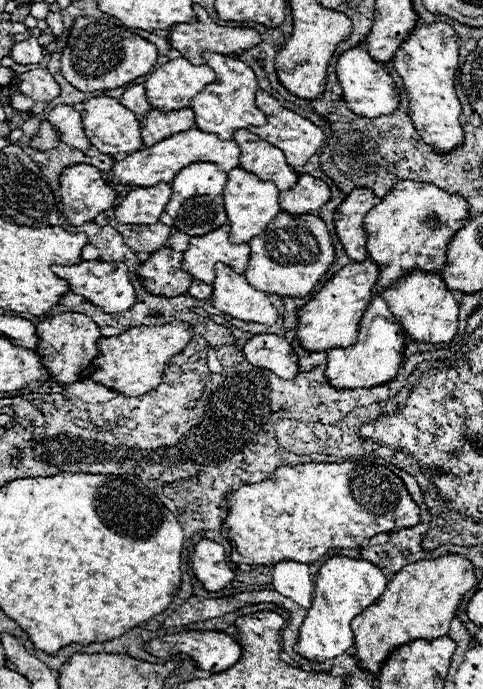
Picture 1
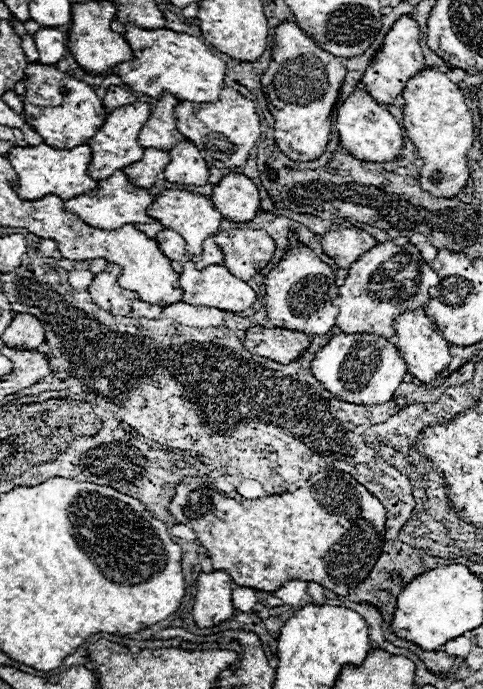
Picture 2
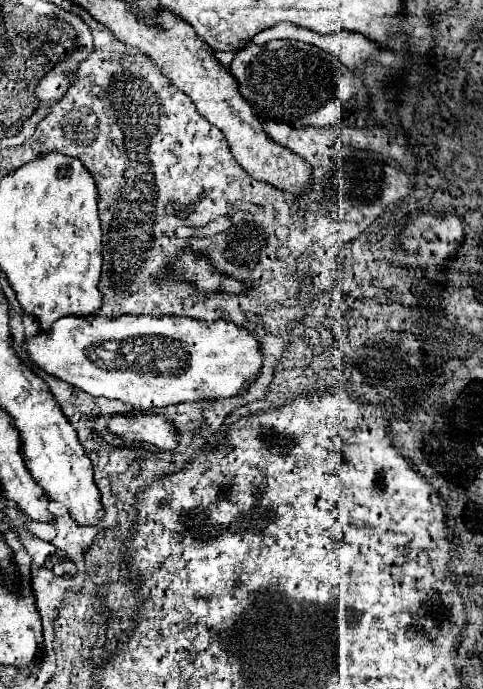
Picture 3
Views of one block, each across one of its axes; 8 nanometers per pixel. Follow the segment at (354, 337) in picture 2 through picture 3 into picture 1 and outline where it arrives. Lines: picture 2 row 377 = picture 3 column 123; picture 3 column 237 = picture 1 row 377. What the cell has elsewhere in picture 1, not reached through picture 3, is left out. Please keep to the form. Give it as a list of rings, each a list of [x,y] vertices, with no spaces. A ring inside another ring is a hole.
[[[372,298],[358,328],[358,340],[354,346],[328,350],[326,362],[326,380],[336,390],[358,390],[358,388],[376,388],[388,384],[396,378],[402,366],[402,350],[406,344],[406,336],[392,316],[384,298]]]

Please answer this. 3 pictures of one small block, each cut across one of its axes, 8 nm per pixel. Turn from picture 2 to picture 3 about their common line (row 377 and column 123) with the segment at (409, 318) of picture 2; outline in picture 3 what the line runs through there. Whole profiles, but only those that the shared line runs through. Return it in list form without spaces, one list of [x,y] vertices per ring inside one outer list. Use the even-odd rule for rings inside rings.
[[[114,414],[108,416],[108,430],[128,442],[146,442],[160,450],[178,446],[176,426],[162,414]]]

